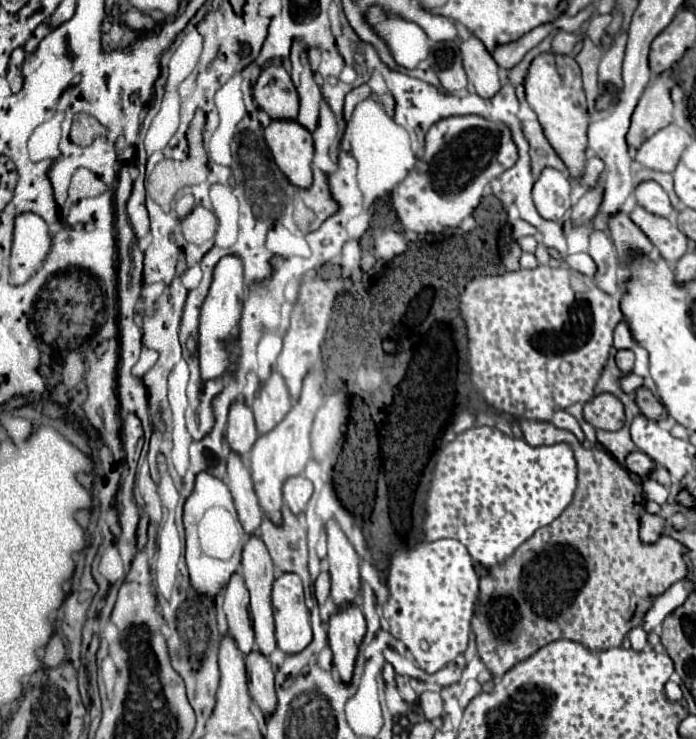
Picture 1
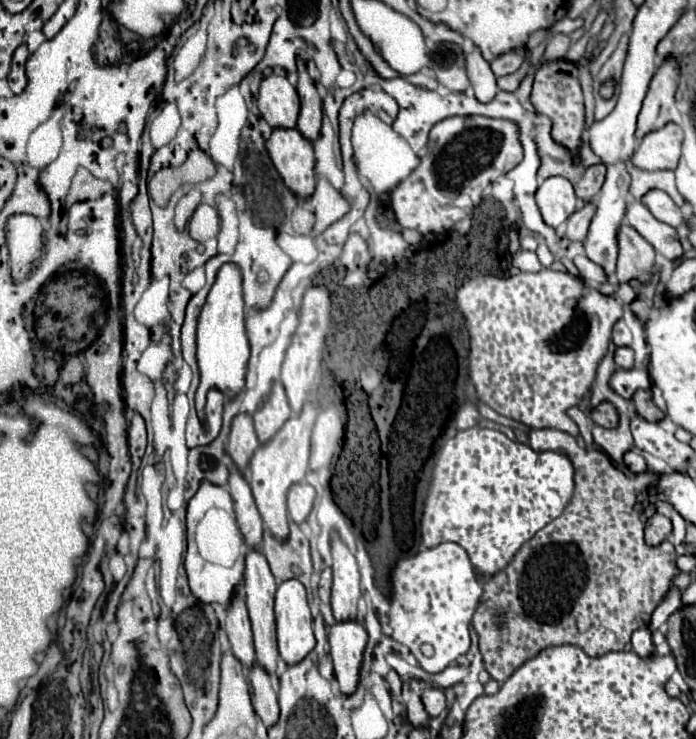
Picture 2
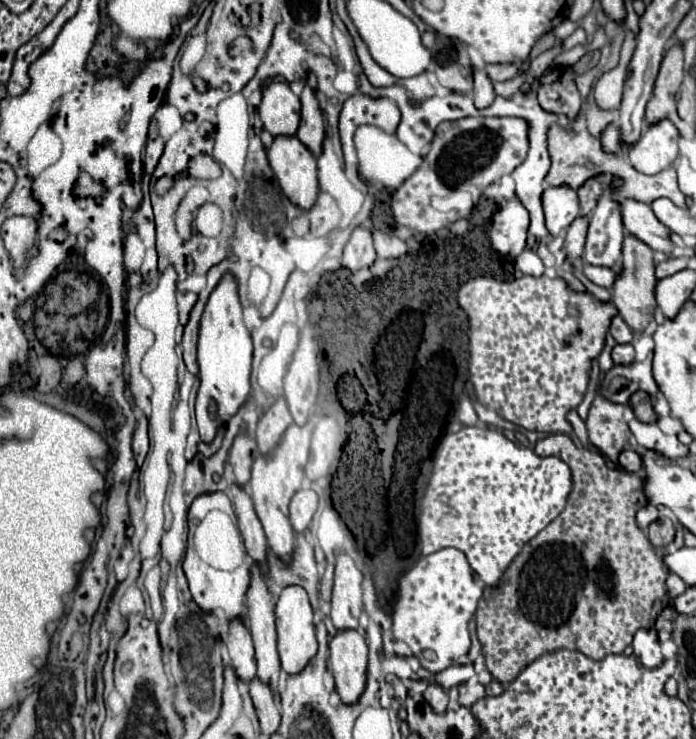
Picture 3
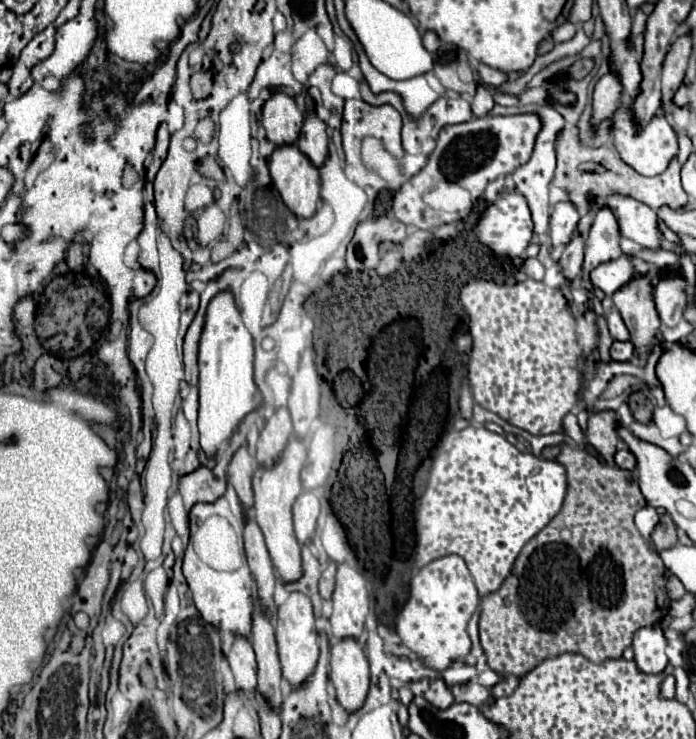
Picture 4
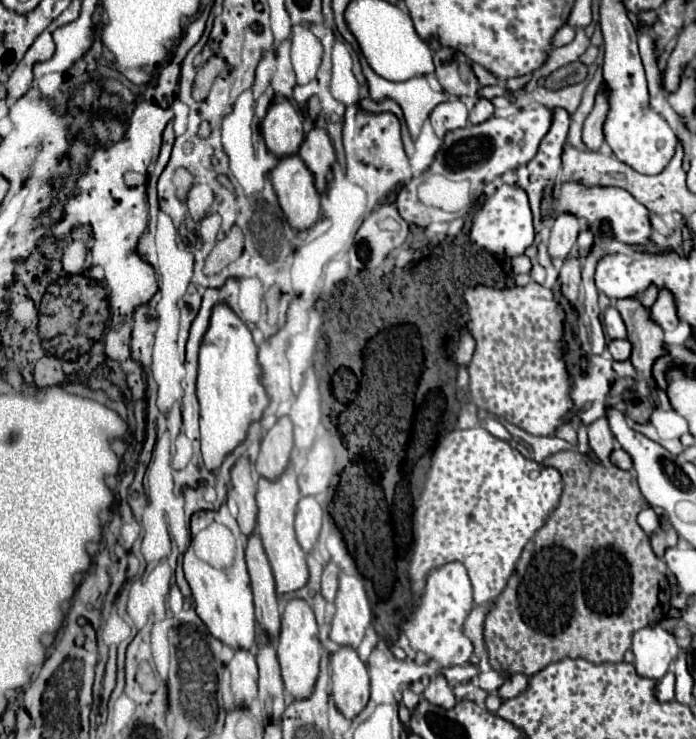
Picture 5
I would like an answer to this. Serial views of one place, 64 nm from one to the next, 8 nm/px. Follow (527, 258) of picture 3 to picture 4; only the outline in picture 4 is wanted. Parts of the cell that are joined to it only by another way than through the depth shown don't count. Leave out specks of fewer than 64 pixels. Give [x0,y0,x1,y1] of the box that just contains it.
[524,258,544,280]

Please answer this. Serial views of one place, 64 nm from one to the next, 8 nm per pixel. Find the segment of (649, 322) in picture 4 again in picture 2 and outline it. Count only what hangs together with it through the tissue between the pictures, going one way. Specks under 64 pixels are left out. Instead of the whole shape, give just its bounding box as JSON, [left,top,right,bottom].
[616,222,654,306]

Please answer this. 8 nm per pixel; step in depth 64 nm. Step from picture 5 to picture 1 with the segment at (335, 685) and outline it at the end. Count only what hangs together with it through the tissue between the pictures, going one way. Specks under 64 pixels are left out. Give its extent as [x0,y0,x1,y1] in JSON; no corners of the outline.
[328,604,366,684]

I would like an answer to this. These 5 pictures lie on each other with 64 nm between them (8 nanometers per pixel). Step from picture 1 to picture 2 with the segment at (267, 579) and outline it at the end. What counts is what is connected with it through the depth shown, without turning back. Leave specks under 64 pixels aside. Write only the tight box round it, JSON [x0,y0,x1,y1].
[244,550,278,674]

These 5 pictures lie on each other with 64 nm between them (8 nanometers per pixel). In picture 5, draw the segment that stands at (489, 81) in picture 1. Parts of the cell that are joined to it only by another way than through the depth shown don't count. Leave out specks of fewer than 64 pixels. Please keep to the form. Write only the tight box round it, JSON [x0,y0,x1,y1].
[470,98,494,124]

